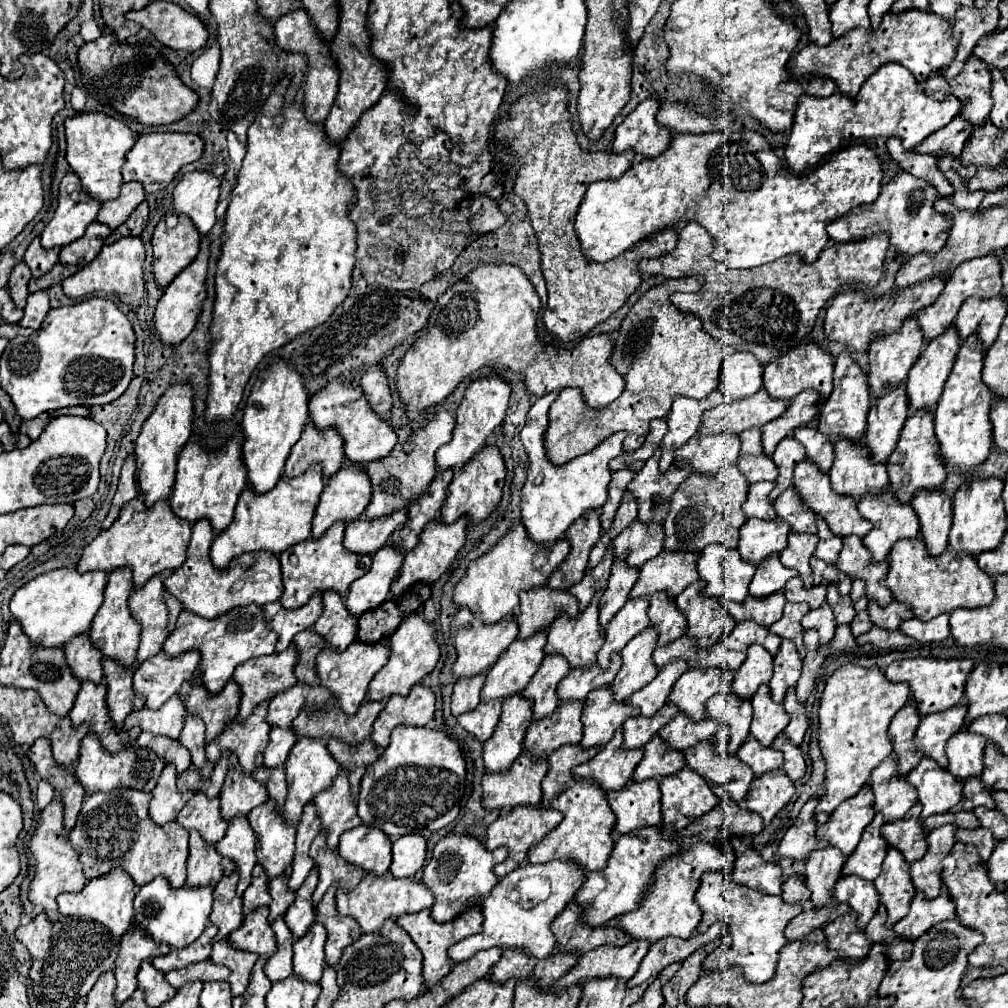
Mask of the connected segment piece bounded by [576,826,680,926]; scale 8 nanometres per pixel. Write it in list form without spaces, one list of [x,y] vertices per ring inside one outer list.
[[[660,826],[638,828],[632,830],[630,834],[618,836],[610,852],[610,858],[606,862],[606,868],[602,872],[588,874],[582,888],[576,892],[576,902],[584,908],[582,920],[590,926],[600,926],[618,914],[638,908],[646,888],[652,882],[656,864],[660,864],[660,860],[664,860],[666,856],[678,852],[678,848],[680,848],[680,840],[666,838]]]

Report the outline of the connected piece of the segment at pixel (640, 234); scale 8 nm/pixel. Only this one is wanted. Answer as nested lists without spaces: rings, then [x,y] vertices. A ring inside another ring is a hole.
[[[744,128],[742,132],[674,136],[662,156],[632,164],[618,180],[592,182],[576,214],[576,232],[588,260],[608,262],[656,230],[696,220],[716,240],[712,258],[722,260],[732,268],[764,266],[790,254],[802,254],[810,264],[830,240],[824,228],[842,218],[848,210],[872,204],[880,194],[880,180],[880,160],[864,144],[850,144],[850,148],[842,148],[842,152],[836,152],[816,170],[796,176],[756,130]]]

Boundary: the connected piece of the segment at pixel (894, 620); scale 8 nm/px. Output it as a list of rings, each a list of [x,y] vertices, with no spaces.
[[[892,600],[892,604],[886,608],[878,608],[878,604],[868,604],[868,612],[874,626],[888,628],[888,630],[896,630],[904,618],[914,616],[914,612],[910,612],[906,604],[898,604],[898,600]]]

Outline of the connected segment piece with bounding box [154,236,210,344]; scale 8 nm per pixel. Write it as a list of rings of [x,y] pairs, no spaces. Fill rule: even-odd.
[[[202,236],[200,242],[200,252],[194,258],[194,262],[184,268],[176,280],[166,288],[164,296],[160,298],[156,312],[154,312],[154,322],[156,322],[156,330],[162,338],[162,342],[166,344],[180,344],[194,328],[196,320],[198,320],[198,312],[202,310],[202,302],[206,298],[206,274],[208,274],[208,258],[210,258],[210,238]]]

